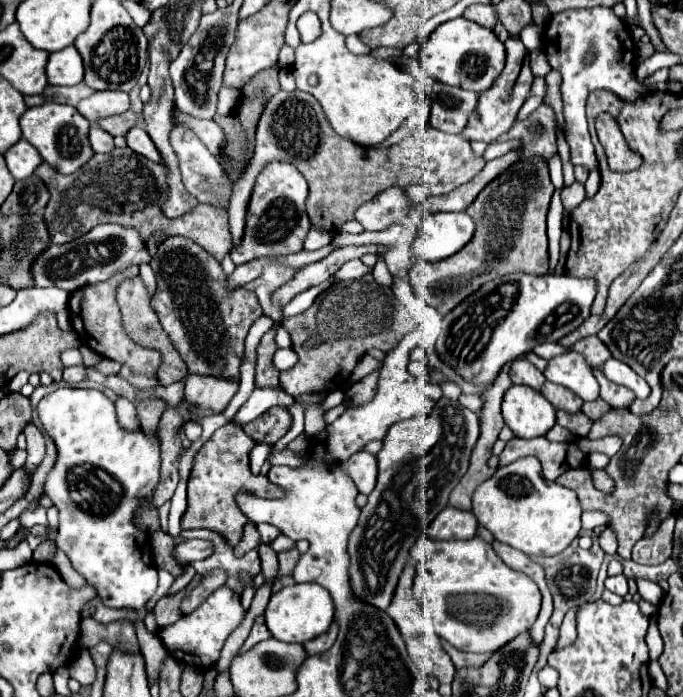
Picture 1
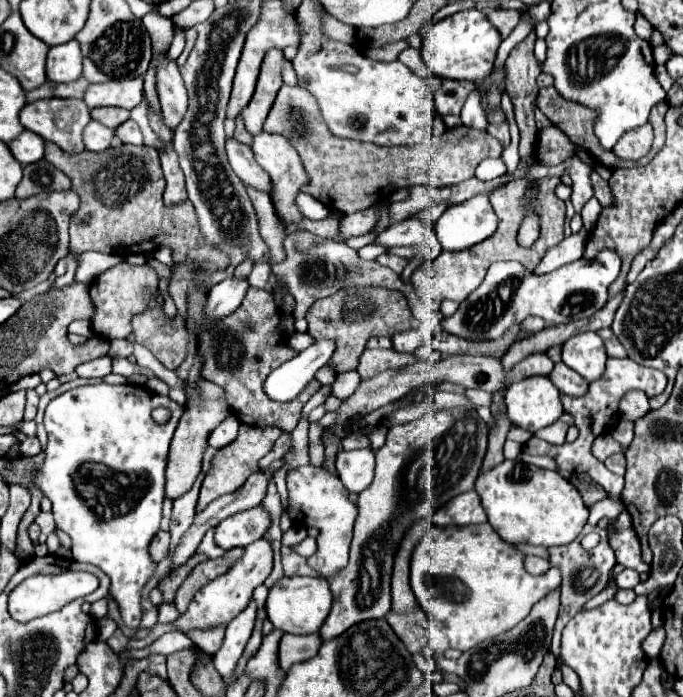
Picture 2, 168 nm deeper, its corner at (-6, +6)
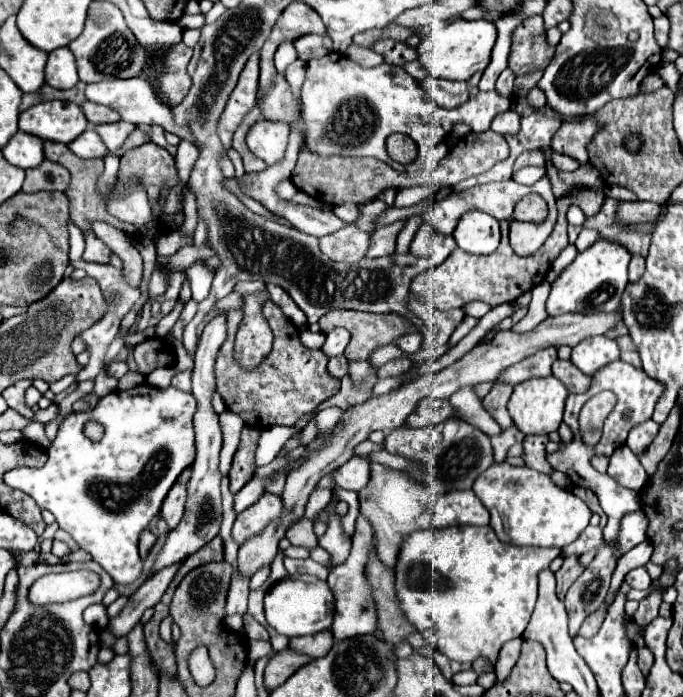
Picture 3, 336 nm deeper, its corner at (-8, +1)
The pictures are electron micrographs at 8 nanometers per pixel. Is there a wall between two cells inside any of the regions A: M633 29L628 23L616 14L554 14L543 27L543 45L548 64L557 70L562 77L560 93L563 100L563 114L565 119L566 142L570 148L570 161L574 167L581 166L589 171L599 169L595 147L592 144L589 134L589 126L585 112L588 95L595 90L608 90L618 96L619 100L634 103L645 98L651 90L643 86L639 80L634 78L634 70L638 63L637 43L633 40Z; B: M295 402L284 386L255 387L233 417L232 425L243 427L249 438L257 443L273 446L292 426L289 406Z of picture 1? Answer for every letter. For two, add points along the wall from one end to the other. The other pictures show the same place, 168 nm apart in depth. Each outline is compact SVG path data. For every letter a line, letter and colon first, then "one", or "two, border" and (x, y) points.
A: one
B: two, border (288, 407), (277, 406), (271, 408), (242, 426)

